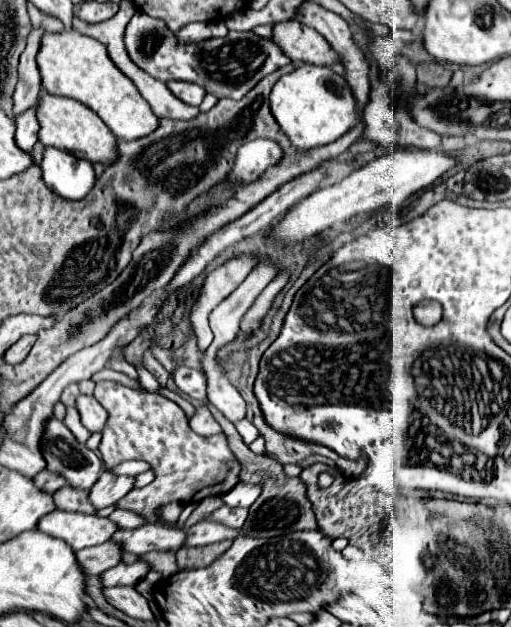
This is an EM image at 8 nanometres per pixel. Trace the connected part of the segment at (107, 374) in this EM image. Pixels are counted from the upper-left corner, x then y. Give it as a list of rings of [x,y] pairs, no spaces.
[[[104,368],[102,371],[94,374],[91,379],[96,383],[102,380],[113,380],[128,387],[132,387],[132,389],[139,390],[137,381],[134,381],[134,379],[130,379],[123,373],[108,368]]]

